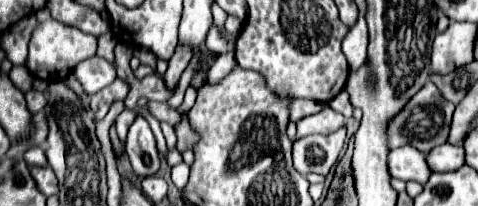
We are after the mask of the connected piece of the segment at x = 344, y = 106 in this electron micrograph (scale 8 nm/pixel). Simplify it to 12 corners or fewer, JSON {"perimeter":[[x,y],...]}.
{"perimeter":[[346,92],[338,94],[330,106],[344,118],[352,116],[352,106]]}

